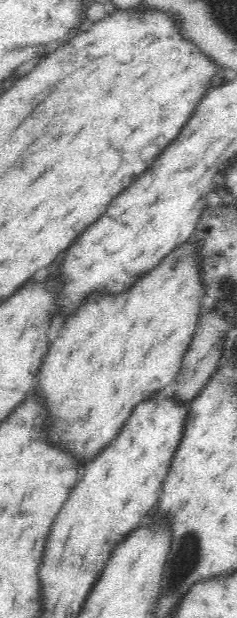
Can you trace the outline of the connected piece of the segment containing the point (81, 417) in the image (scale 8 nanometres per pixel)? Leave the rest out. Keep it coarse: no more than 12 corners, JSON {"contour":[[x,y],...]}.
{"contour":[[193,239],[88,293],[41,369],[51,437],[97,455],[177,377],[206,302]]}

